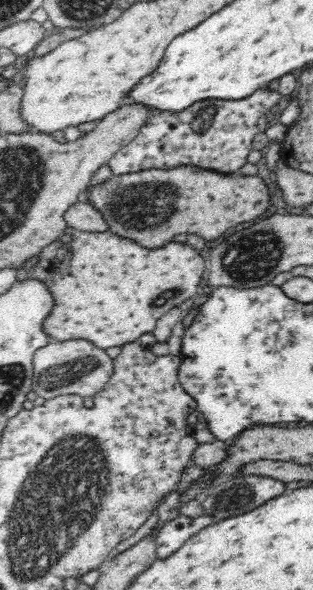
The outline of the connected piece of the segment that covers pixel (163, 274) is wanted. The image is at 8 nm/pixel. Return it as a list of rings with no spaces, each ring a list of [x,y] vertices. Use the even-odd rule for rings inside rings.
[[[67,227],[56,241],[42,248],[36,256],[34,267],[24,266],[17,269],[16,281],[38,280],[48,285],[54,297],[54,309],[44,321],[44,331],[50,337],[60,341],[88,339],[92,345],[104,350],[108,347],[120,347],[138,339],[144,333],[150,333],[156,327],[156,321],[166,311],[196,295],[204,269],[204,259],[190,245],[168,243],[160,249],[144,249],[134,241],[118,237],[110,231],[92,233]],[[166,291],[172,291],[172,297],[162,299]]]

